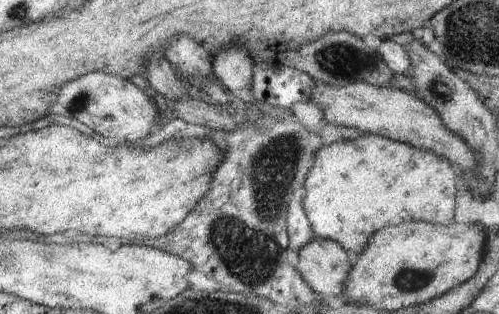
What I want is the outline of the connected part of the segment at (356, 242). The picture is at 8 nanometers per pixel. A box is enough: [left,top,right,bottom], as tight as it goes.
[302,134,455,256]

